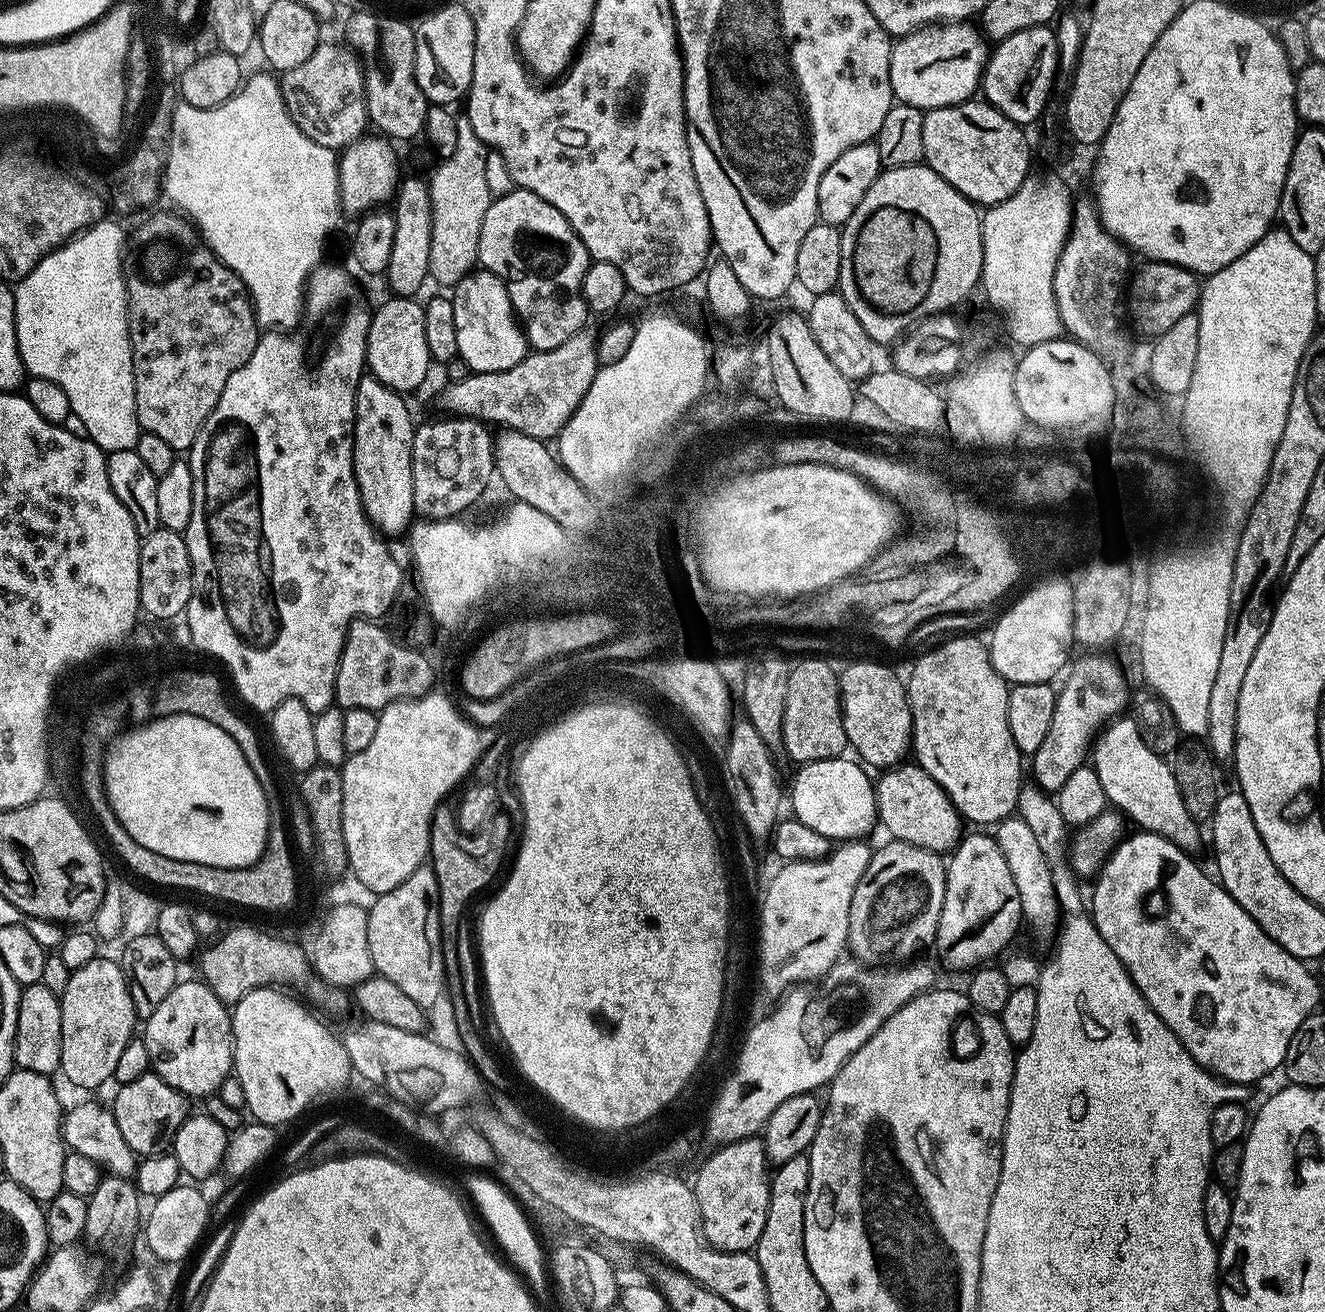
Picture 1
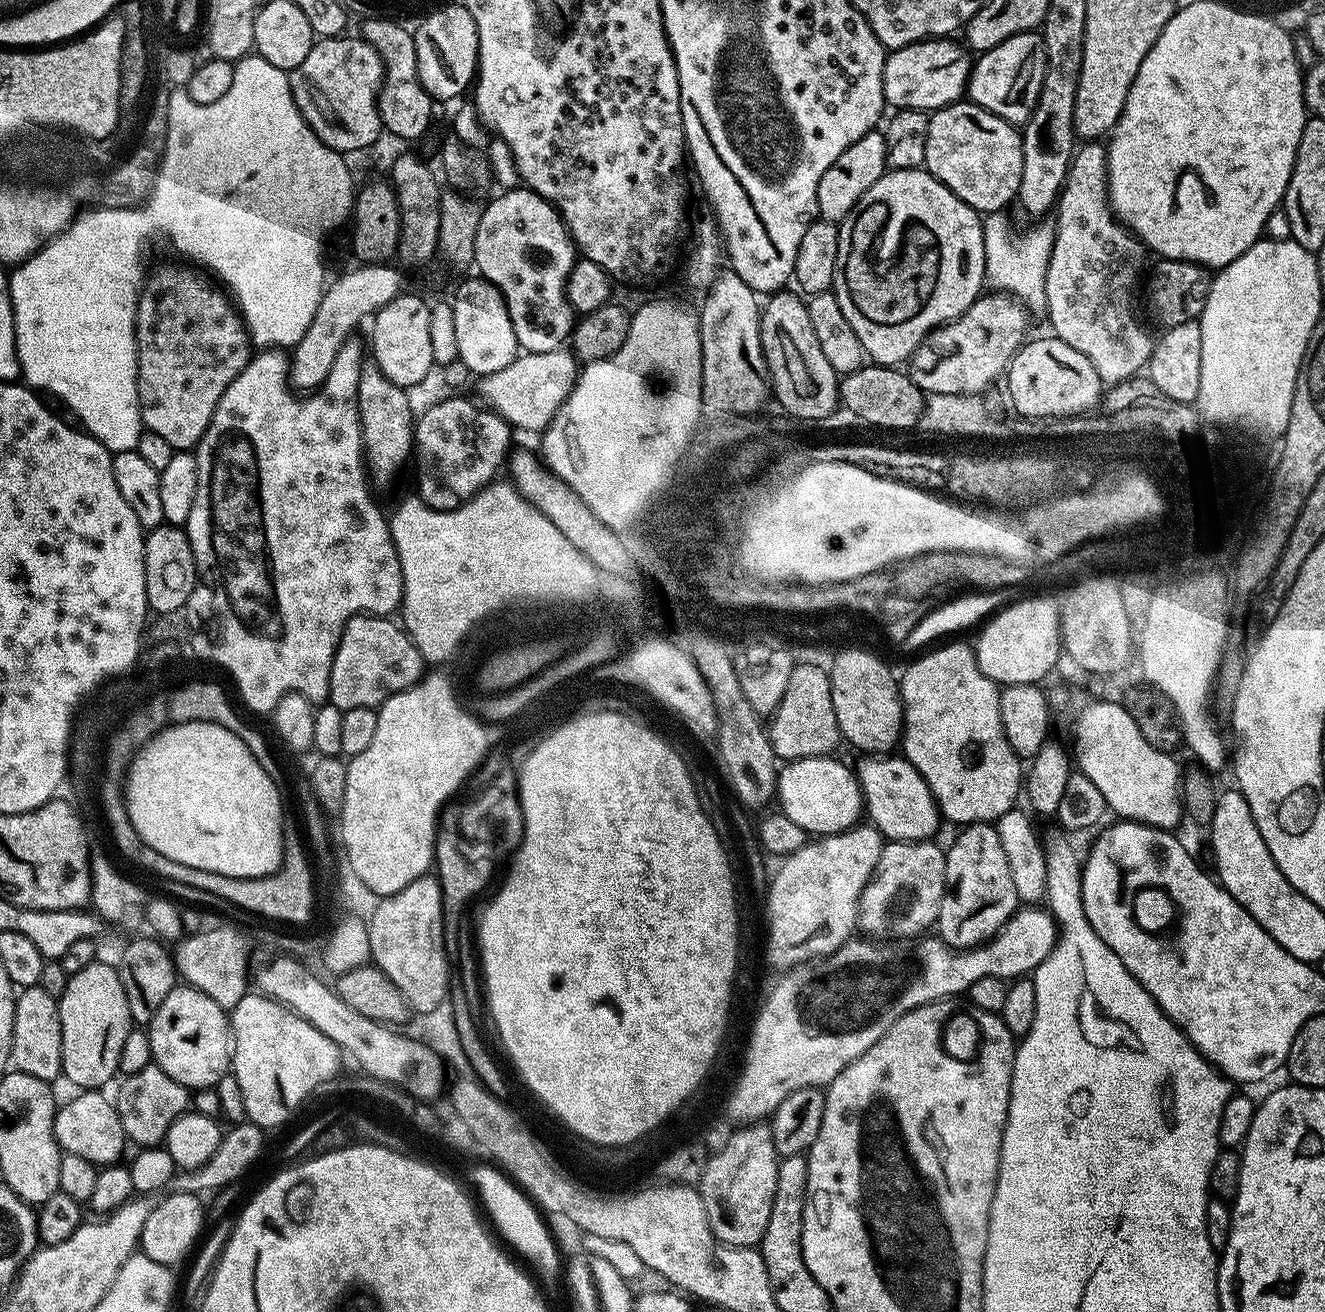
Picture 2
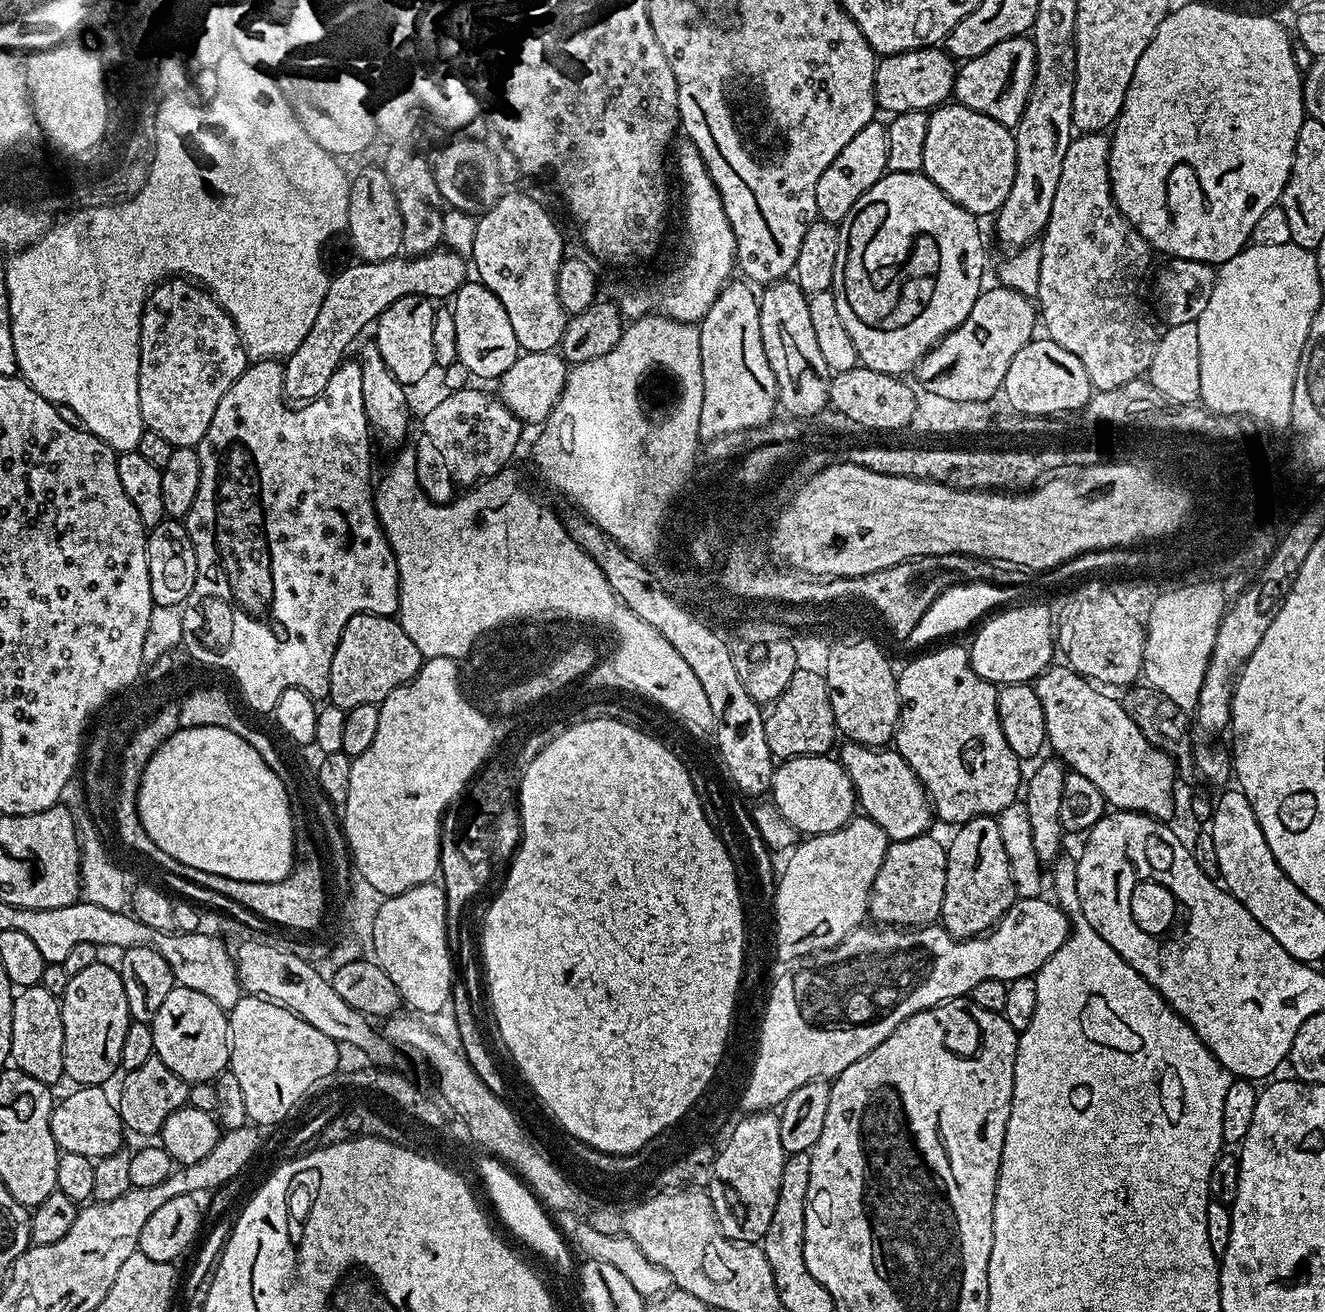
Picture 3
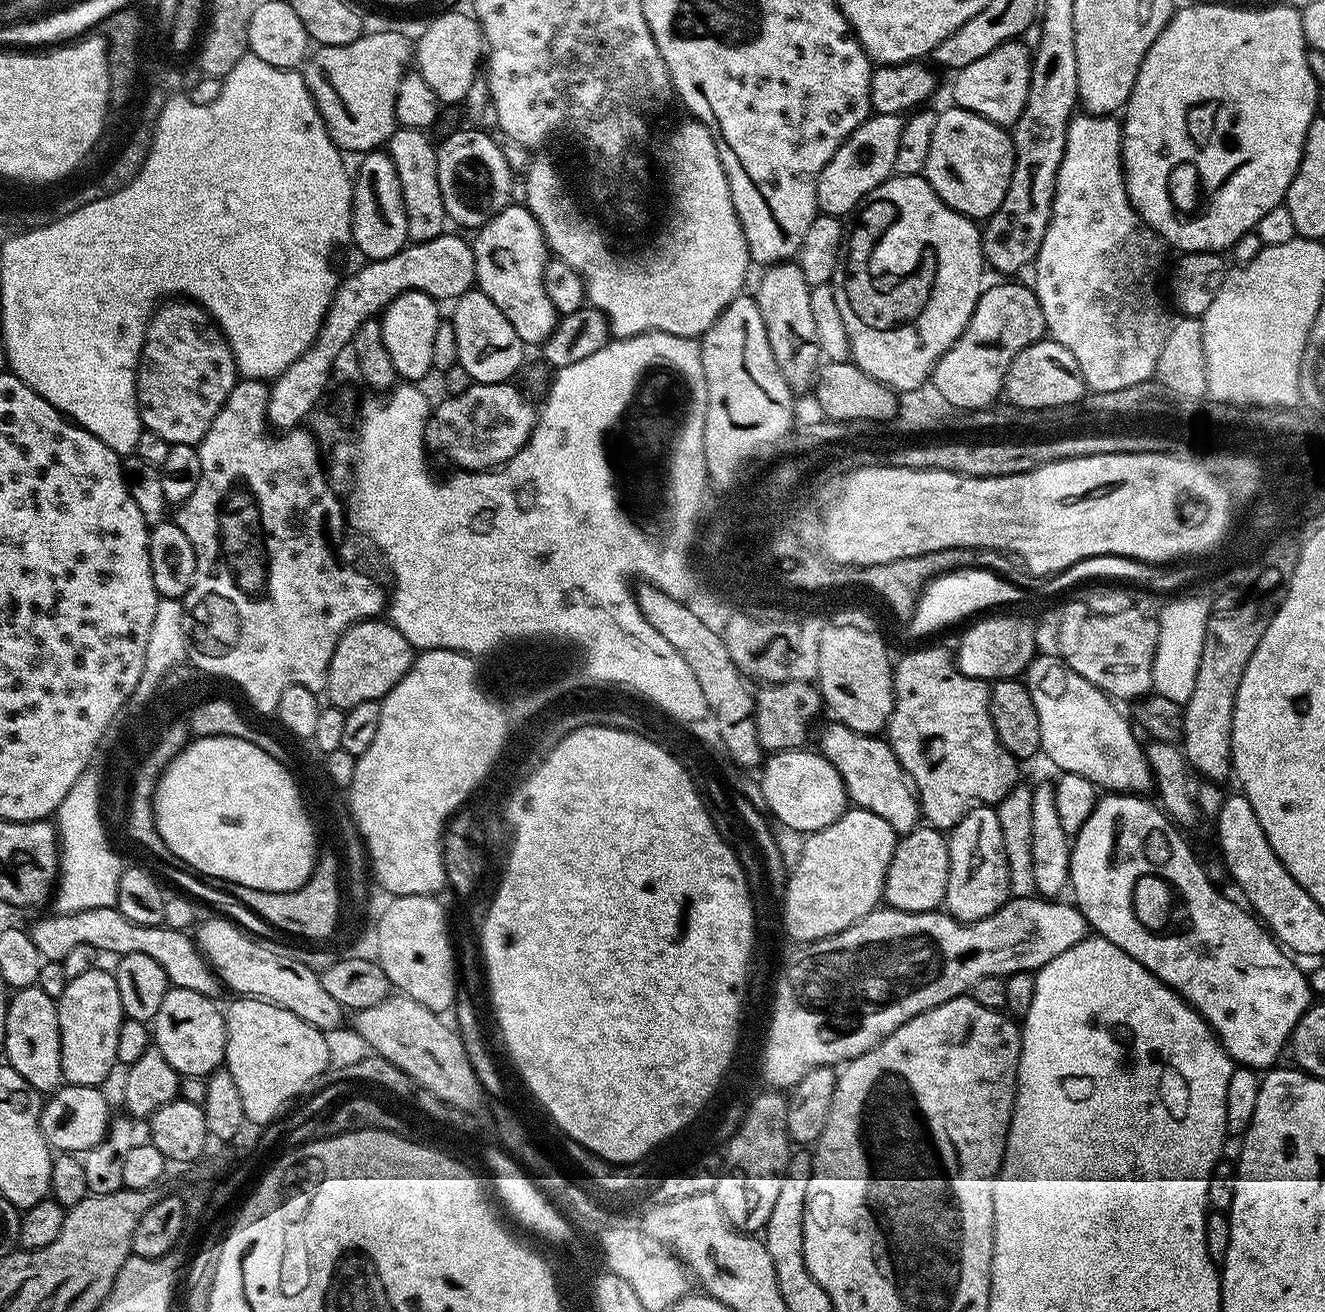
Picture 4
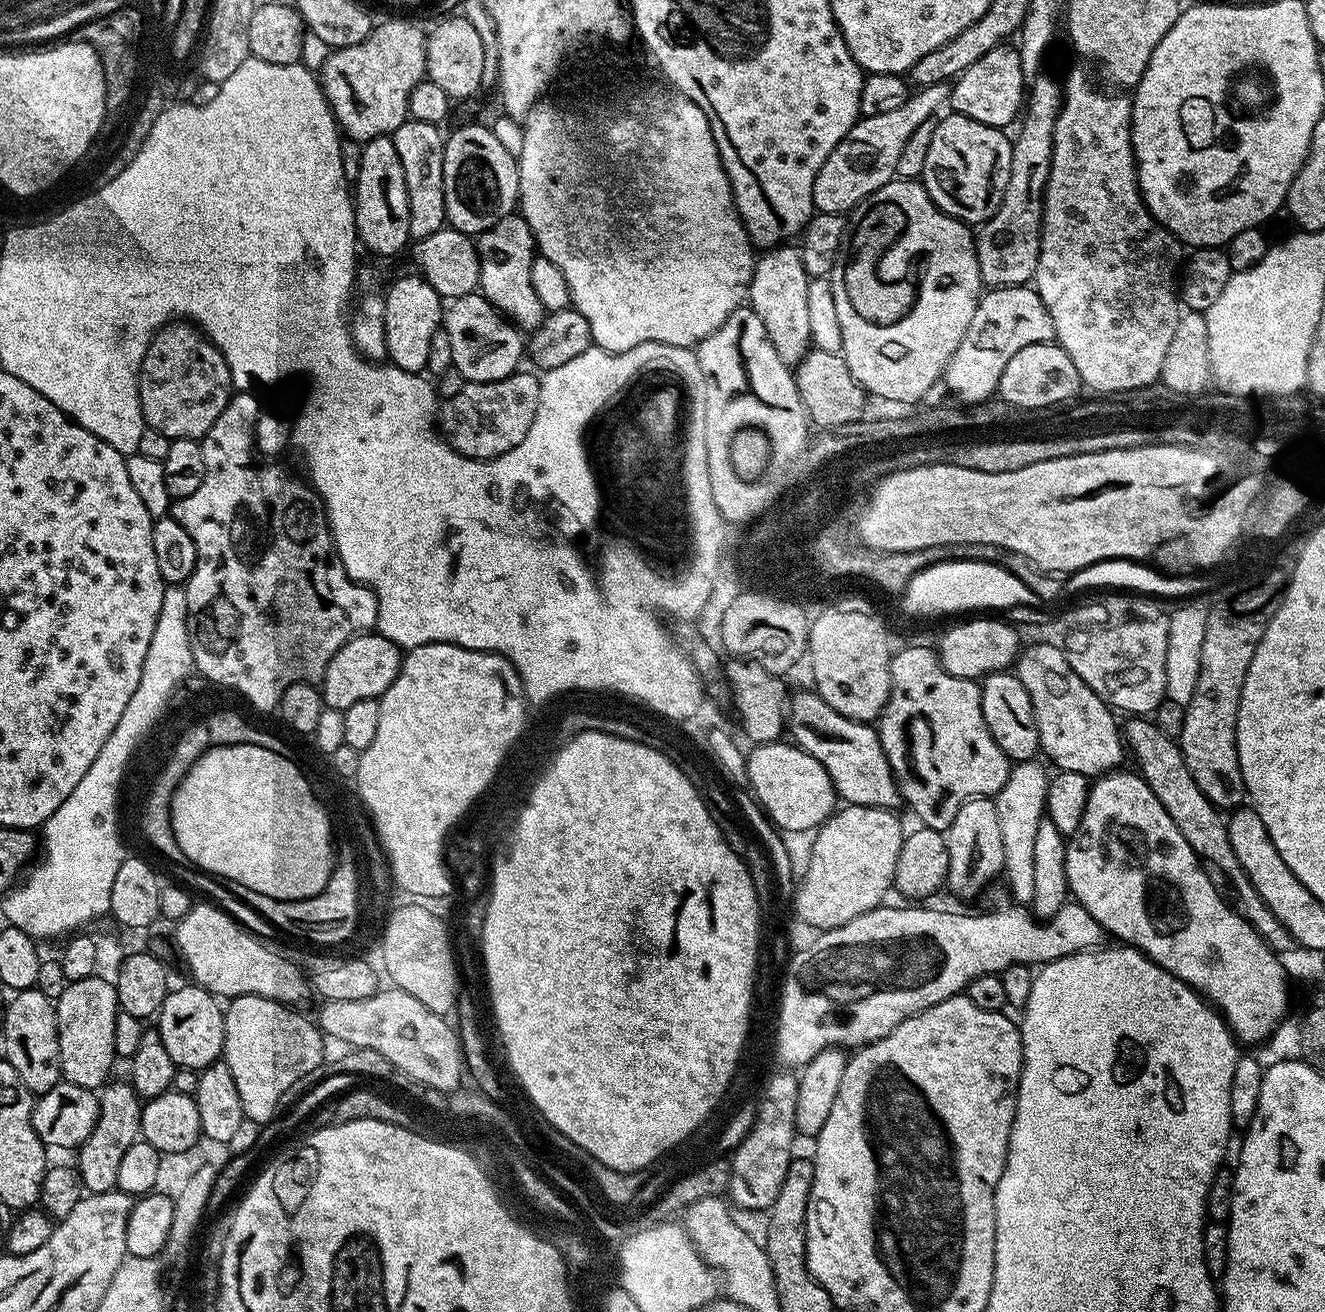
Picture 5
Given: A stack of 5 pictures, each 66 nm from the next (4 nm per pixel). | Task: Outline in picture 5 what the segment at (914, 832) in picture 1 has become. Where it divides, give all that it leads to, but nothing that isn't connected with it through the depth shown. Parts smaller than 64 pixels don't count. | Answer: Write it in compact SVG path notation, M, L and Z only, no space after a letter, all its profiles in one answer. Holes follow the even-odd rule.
M808 690L791 693L786 709L786 728L790 736L792 732L795 747L822 762L826 774L830 774L837 797L845 805L893 810L901 807L900 785L896 783L896 776L880 745L880 733L871 723L838 714L834 706L826 706L815 690Z

